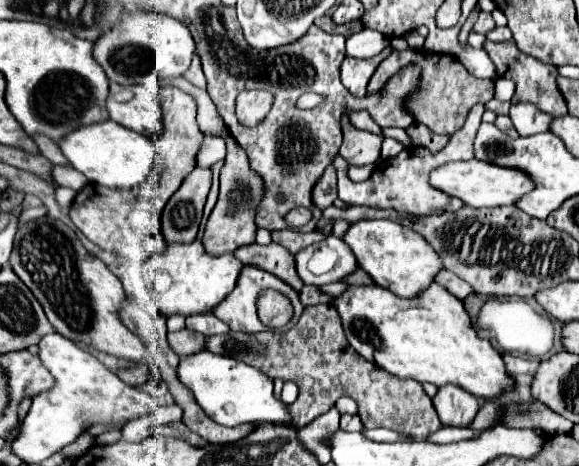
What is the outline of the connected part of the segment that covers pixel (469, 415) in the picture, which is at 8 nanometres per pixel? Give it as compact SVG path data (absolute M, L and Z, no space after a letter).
M458 385L440 387L432 401L442 425L450 425L450 427L470 425L470 421L476 417L480 409L480 399Z

